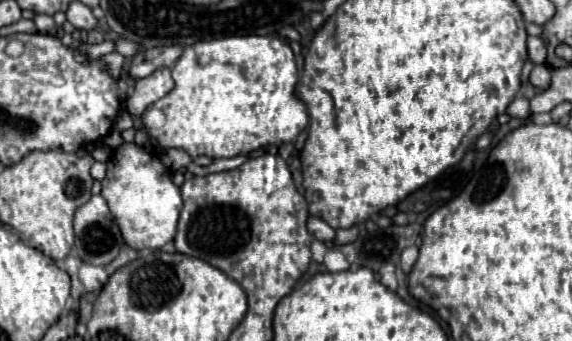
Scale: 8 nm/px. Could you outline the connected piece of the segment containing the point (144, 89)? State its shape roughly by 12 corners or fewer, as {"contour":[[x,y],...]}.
{"contour":[[169,69],[137,79],[125,107],[141,117],[173,89]]}

